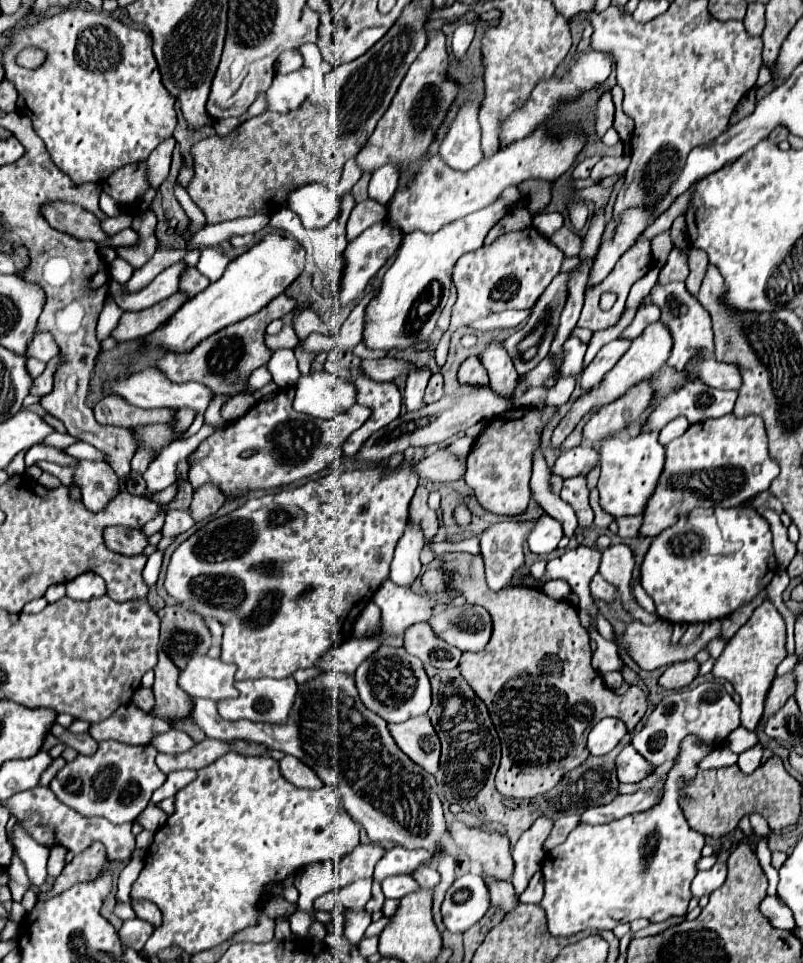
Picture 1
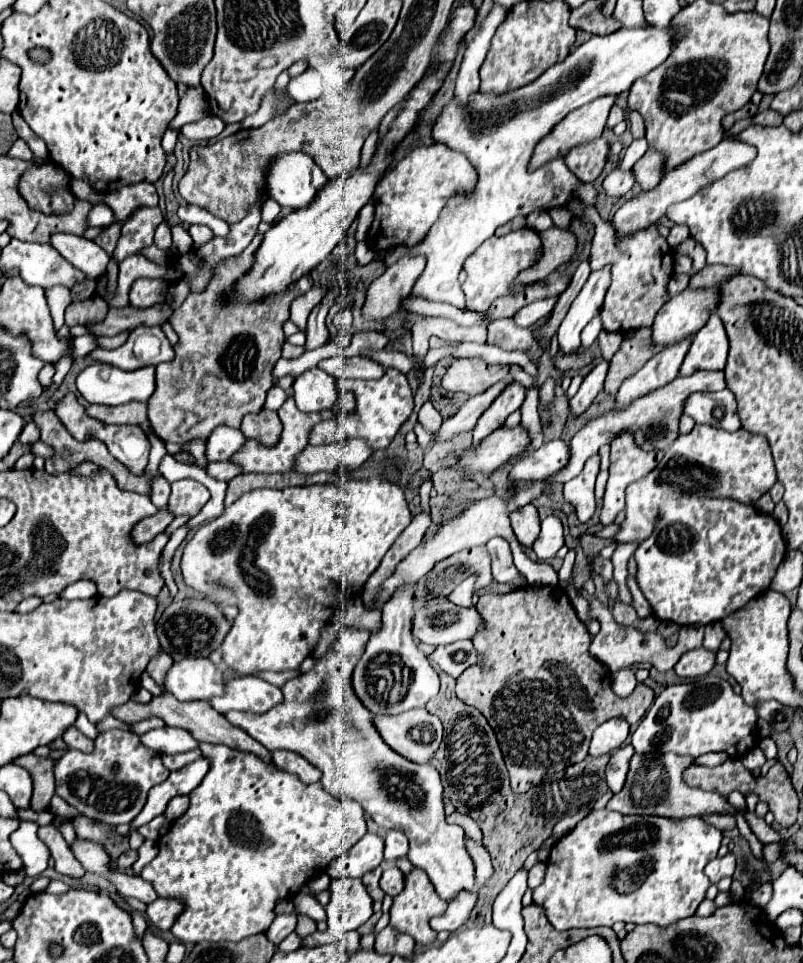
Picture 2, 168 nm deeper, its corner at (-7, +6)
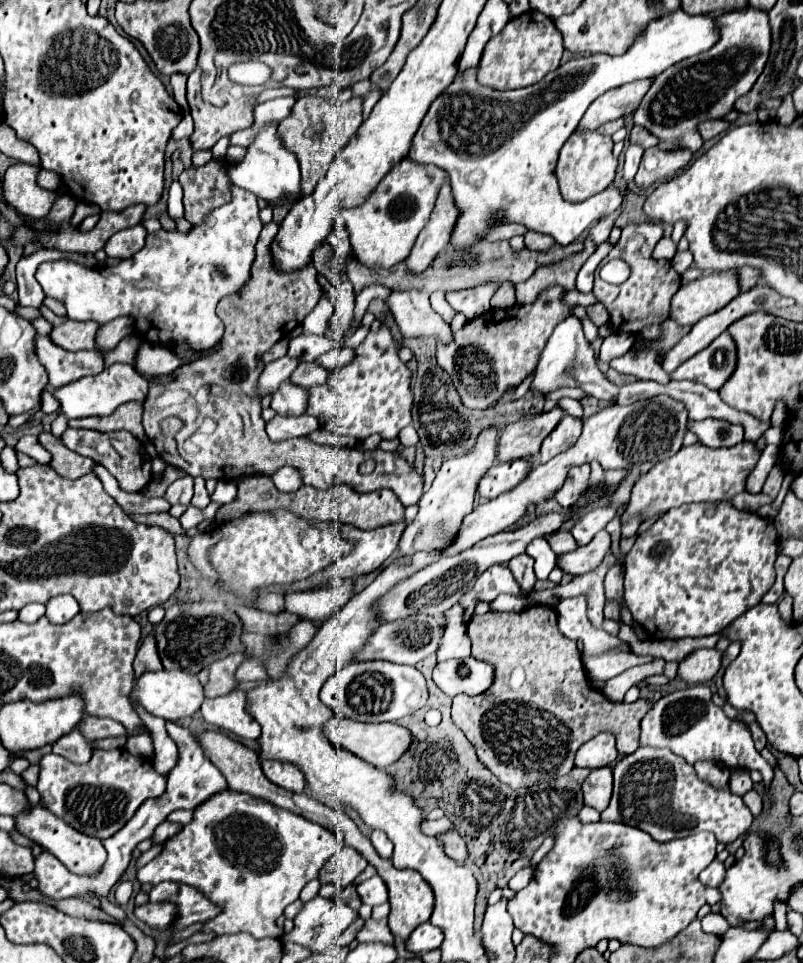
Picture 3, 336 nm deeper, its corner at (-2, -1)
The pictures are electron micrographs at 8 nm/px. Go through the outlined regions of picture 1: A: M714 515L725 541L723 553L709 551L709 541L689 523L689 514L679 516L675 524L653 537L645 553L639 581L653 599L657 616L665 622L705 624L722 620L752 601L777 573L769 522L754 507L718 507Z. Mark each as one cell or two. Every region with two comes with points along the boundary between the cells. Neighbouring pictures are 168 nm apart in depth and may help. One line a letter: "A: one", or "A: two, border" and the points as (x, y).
A: one

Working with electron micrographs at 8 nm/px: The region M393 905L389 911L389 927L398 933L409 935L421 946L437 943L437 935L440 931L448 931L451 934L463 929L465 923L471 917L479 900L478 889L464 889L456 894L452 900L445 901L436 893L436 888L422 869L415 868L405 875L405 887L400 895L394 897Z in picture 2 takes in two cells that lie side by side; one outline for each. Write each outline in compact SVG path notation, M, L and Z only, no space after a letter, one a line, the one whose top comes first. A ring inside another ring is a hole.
M415 868L405 875L405 887L400 895L394 897L393 905L389 911L389 927L398 933L409 935L421 946L434 945L437 943L438 932L430 926L431 919L439 917L448 908L449 901L445 901L436 893L436 888L422 869Z
M464 889L463 892L456 894L456 897L449 900L446 911L431 919L430 926L436 932L448 931L451 934L463 929L465 923L471 917L473 910L479 900L478 889Z

